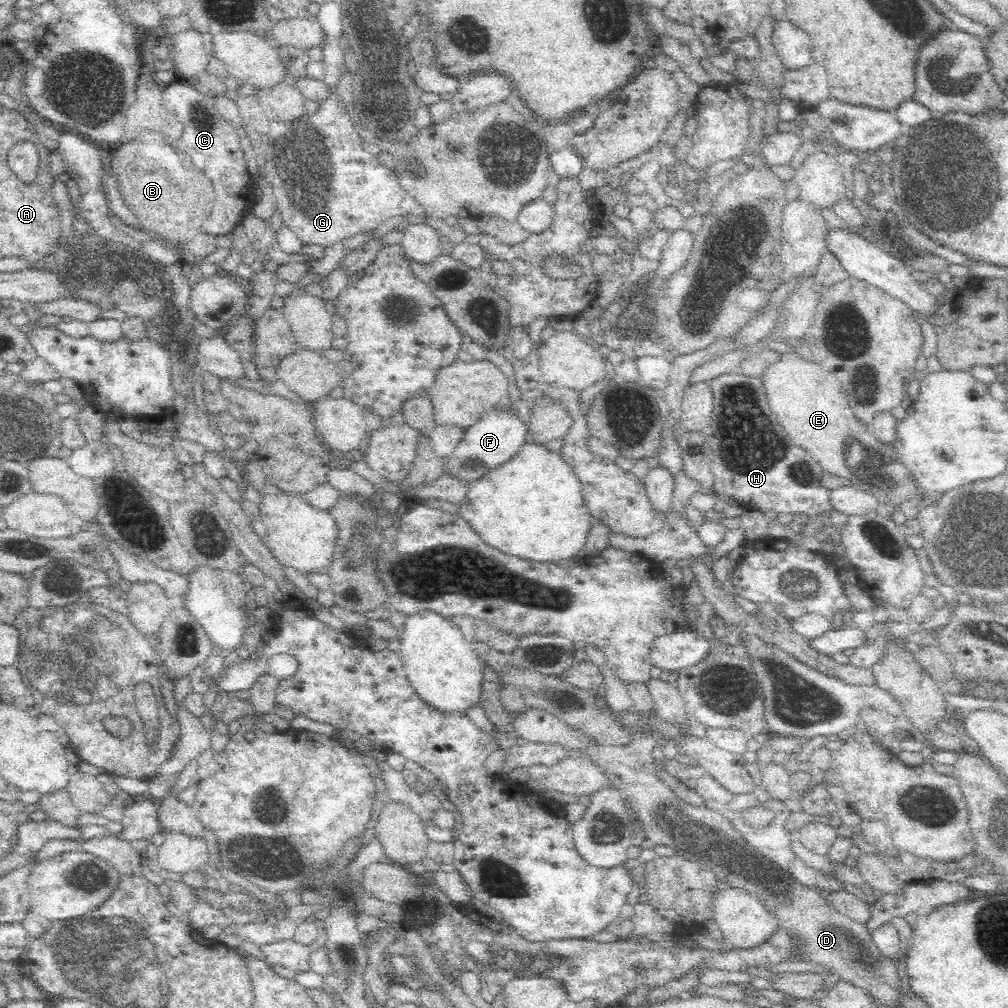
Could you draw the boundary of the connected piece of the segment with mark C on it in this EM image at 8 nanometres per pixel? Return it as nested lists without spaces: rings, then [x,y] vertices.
[[[176,80],[164,86],[162,95],[164,106],[178,118],[180,124],[184,124],[184,134],[178,138],[176,148],[184,152],[198,170],[202,170],[202,174],[214,188],[214,208],[210,210],[210,222],[200,226],[200,232],[213,237],[226,236],[240,222],[252,216],[252,206],[256,204],[256,196],[254,192],[250,192],[252,178],[244,160],[243,148],[240,148],[241,144],[234,132],[235,128],[216,112],[214,103],[208,96],[200,94],[190,84]]]

